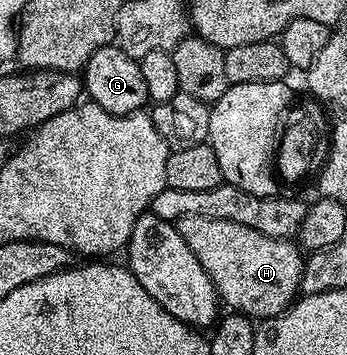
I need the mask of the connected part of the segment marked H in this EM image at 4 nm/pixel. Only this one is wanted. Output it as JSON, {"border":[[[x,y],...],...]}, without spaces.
{"border":[[[206,216],[179,218],[175,223],[183,242],[191,246],[191,254],[199,258],[199,266],[207,270],[220,303],[229,307],[226,309],[262,321],[280,316],[298,299],[305,262],[302,249],[292,239],[271,238],[251,226]]]}

